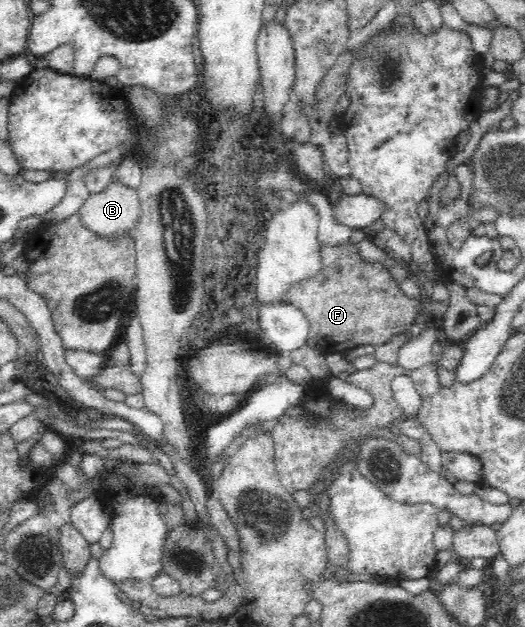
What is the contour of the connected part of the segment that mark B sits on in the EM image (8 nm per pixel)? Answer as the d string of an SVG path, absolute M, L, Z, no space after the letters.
M112 178L107 188L101 192L90 194L89 198L78 210L82 224L103 238L117 238L121 233L129 232L134 238L132 231L137 226L137 220L141 216L141 201L135 188L123 186L118 178Z

